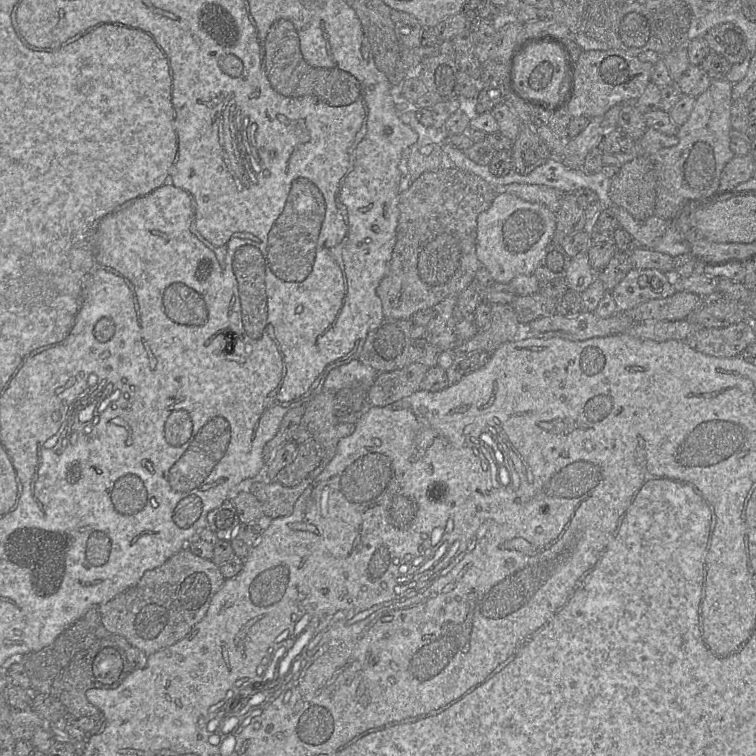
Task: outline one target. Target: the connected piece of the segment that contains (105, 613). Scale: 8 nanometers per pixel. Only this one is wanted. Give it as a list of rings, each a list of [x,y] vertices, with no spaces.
[[[183,548],[159,567],[144,572],[134,586],[98,606],[102,624],[110,634],[123,636],[131,646],[139,648],[149,656],[185,637],[204,617],[213,595],[224,581],[219,567],[211,559],[196,556]]]

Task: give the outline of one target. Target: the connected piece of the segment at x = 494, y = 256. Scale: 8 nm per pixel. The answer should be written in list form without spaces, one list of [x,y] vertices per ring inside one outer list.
[[[498,194],[492,205],[477,217],[477,258],[494,282],[509,284],[518,275],[533,275],[545,249],[553,242],[555,228],[556,215],[545,206],[511,194]]]

